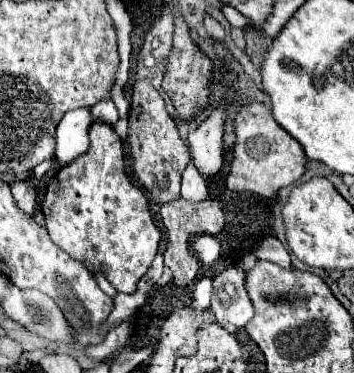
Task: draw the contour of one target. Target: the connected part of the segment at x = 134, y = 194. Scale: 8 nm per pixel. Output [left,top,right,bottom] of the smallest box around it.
[42,123,160,293]

